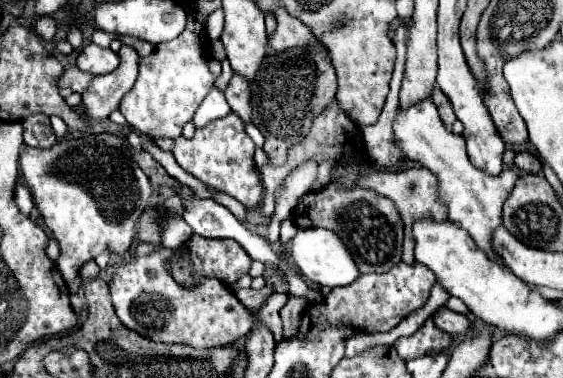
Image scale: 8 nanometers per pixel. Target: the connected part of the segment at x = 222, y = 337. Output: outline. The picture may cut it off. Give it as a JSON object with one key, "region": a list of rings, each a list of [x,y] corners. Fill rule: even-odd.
{"region":[[[160,249],[116,265],[116,273],[110,277],[110,295],[118,319],[128,329],[152,341],[186,343],[196,349],[230,345],[246,337],[256,323],[264,323],[274,333],[276,343],[282,339],[280,309],[288,301],[286,293],[272,293],[258,311],[250,311],[236,299],[232,287],[226,287],[216,277],[204,277],[194,287],[176,283],[172,269],[168,269],[174,255],[176,249]]]}

